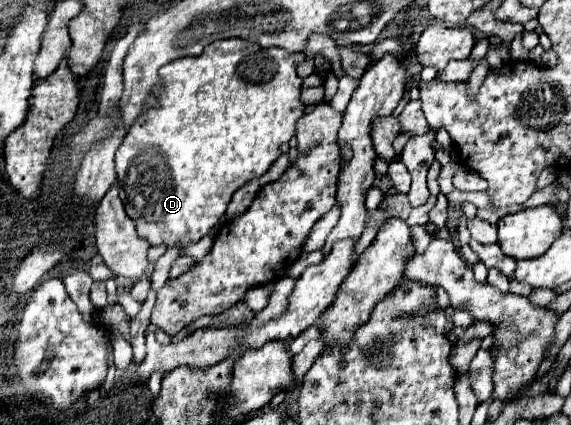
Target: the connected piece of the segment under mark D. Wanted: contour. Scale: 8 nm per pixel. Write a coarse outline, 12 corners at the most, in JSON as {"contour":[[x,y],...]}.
{"contour":[[304,53],[160,69],[116,151],[126,213],[188,247],[304,115]]}

